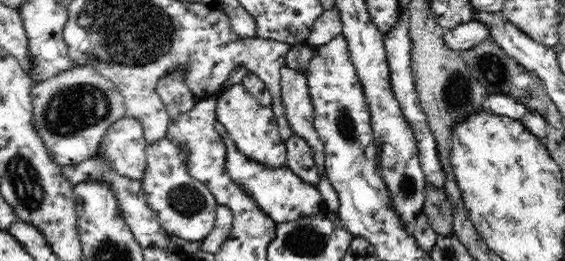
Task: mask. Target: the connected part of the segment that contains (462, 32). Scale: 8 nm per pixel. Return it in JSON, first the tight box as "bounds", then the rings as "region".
{"bounds":[444,18,490,52],"region":[[[473,18],[470,22],[447,29],[444,35],[446,46],[458,52],[470,50],[480,42],[485,42],[488,39],[490,39],[488,25],[476,20],[476,18]]]}

